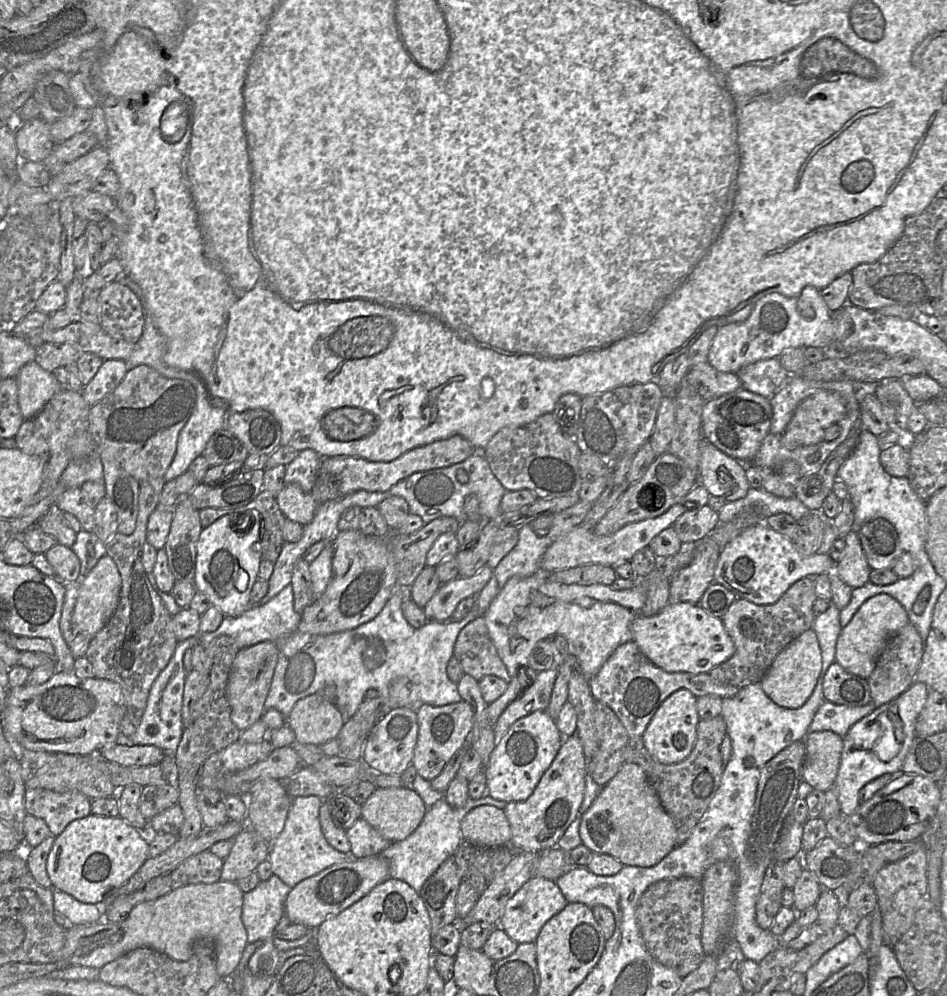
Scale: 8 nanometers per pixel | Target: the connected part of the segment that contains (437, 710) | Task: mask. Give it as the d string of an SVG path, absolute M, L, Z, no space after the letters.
M461 700L444 706L422 704L416 714L419 729L412 765L418 775L431 781L442 772L450 758L464 744L473 726L474 711L469 703Z

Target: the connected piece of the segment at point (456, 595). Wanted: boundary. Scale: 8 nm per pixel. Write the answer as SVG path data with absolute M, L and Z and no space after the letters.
M485 565L471 577L458 577L442 584L436 594L423 608L428 621L447 622L457 605L467 597L479 594L493 574L493 569Z

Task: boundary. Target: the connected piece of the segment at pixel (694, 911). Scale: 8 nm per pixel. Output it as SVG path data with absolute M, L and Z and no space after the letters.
M681 877L660 880L650 885L641 895L636 906L636 922L646 949L656 961L676 972L681 978L694 971L706 956L701 943L702 902L703 890L701 881L691 877Z

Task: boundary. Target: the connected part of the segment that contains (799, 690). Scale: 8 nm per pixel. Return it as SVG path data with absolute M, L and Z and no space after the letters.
M811 628L803 632L776 656L760 681L761 688L778 706L790 709L800 708L813 693L821 667L822 657L819 642Z

